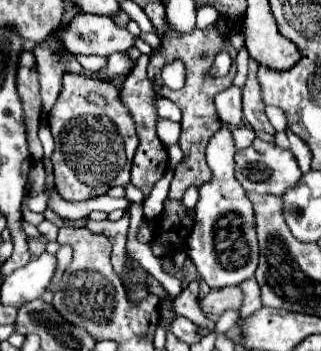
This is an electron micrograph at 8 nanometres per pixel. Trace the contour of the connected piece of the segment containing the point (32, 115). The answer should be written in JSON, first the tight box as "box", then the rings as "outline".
{"box":[16,52,42,158],"outline":[[[32,52],[20,54],[18,68],[16,68],[16,90],[24,106],[24,124],[28,136],[28,148],[34,158],[42,158],[42,144],[38,140],[38,126],[40,126],[40,84],[34,70],[34,56]]]}

